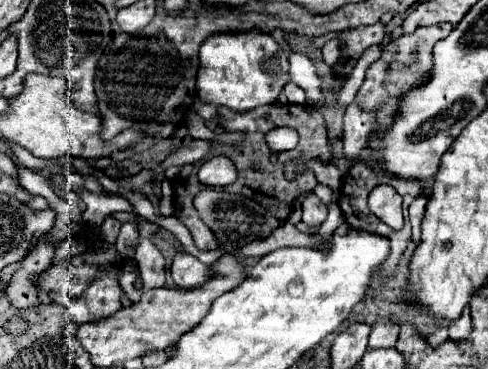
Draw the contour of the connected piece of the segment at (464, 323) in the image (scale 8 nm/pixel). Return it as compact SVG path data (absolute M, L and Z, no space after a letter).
M466 306L462 310L462 316L458 320L452 320L448 324L448 334L452 340L462 340L472 332L472 322L470 322L470 308Z

